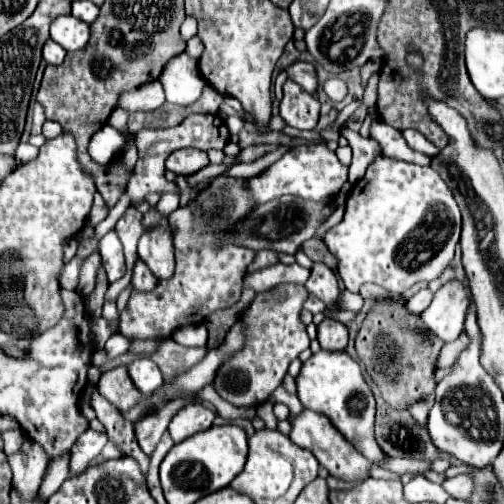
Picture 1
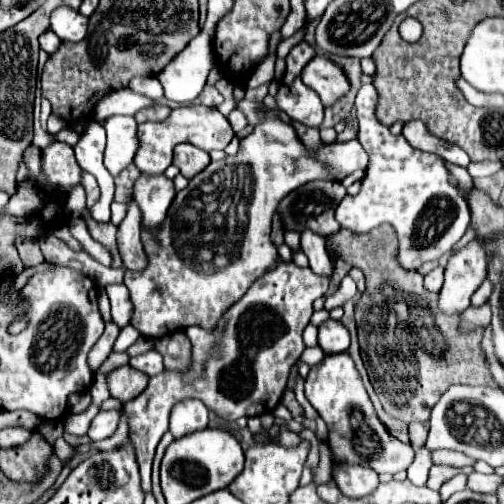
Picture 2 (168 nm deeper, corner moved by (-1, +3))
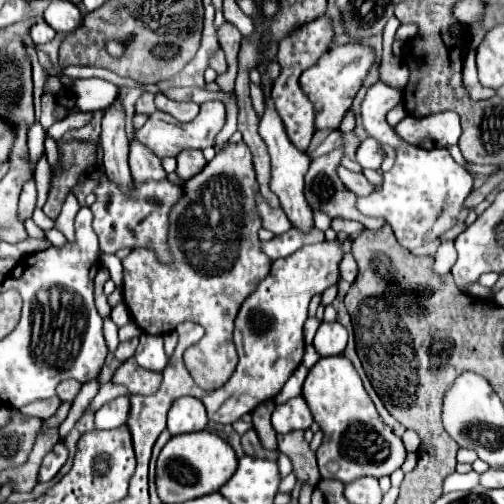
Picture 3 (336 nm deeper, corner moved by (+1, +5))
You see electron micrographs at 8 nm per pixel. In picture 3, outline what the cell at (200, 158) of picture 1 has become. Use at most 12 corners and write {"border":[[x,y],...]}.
{"border":[[186,149],[178,157],[176,175],[192,179],[206,165],[202,151]]}

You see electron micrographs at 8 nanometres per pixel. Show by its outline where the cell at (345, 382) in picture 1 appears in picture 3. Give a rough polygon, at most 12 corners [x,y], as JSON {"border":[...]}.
{"border":[[344,355],[320,359],[302,397],[324,433],[322,479],[380,479],[404,443]]}

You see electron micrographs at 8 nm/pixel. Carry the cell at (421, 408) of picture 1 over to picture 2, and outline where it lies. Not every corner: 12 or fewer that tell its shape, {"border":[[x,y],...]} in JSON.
{"border":[[426,421],[410,423],[410,443],[422,449],[428,435]]}

